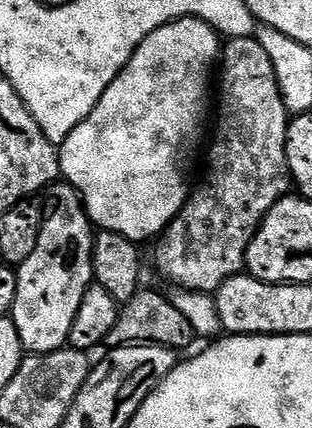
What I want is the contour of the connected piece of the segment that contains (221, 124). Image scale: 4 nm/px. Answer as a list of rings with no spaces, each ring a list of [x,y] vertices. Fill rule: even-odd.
[[[232,37],[222,46],[221,64],[217,69],[217,97],[219,93],[219,118],[214,118],[213,129],[215,125],[215,142],[211,145],[211,154],[207,157],[207,178],[199,186],[190,190],[185,207],[169,223],[169,227],[164,233],[159,234],[155,249],[155,265],[159,268],[159,273],[167,281],[179,285],[180,290],[188,293],[210,293],[214,294],[216,289],[221,288],[231,277],[238,277],[244,272],[247,264],[247,252],[249,243],[253,235],[261,227],[265,215],[278,203],[282,197],[288,196],[292,188],[291,172],[287,166],[287,126],[289,124],[289,112],[285,103],[282,101],[282,93],[278,87],[277,75],[274,73],[273,62],[269,59],[268,52],[261,47],[261,43],[254,37]]]

